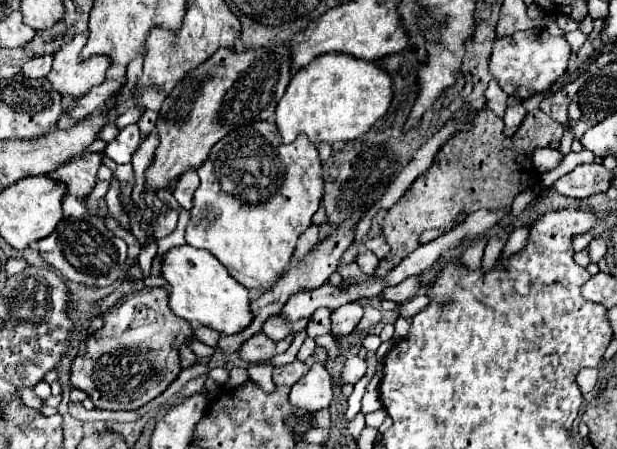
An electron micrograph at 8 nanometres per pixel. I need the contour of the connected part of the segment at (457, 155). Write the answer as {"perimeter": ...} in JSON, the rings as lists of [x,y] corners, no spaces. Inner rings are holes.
{"perimeter":[[[484,110],[476,116],[476,124],[468,132],[458,132],[450,138],[434,156],[432,166],[414,180],[414,184],[404,192],[404,196],[388,210],[382,224],[382,234],[390,244],[390,252],[384,260],[380,260],[374,276],[384,278],[390,268],[400,264],[410,252],[414,252],[420,244],[418,238],[428,228],[448,228],[452,226],[454,216],[460,210],[474,212],[480,208],[510,208],[514,196],[526,190],[526,186],[534,184],[538,176],[528,174],[526,170],[534,170],[532,150],[548,146],[554,140],[560,140],[564,134],[564,126],[552,120],[542,110],[532,110],[524,118],[524,124],[516,132],[516,136],[504,136],[502,120],[492,112]]]}

